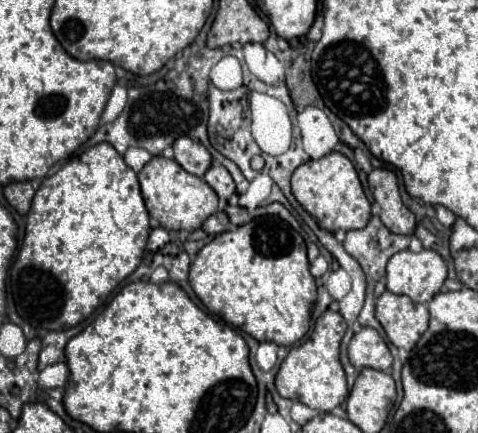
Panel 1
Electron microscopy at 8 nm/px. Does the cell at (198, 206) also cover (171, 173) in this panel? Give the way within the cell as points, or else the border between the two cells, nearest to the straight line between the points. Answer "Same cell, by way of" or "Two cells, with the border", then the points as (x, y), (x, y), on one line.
Same cell, by way of (173, 185)

